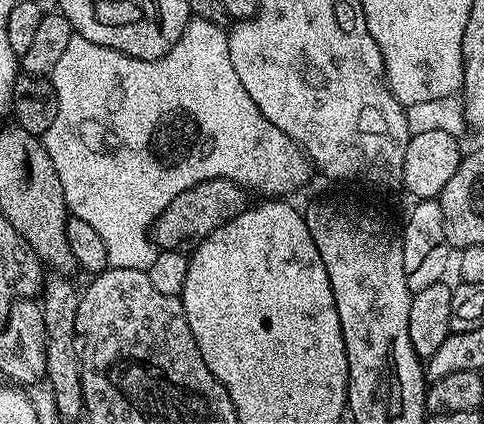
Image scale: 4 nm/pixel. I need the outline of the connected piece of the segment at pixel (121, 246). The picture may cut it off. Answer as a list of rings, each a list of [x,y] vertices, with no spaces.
[[[194,17],[172,51],[155,61],[141,61],[74,35],[56,63],[52,74],[56,93],[98,93],[98,105],[78,105],[78,115],[100,115],[130,147],[142,145],[142,157],[126,157],[126,153],[122,153],[122,157],[52,159],[52,167],[56,167],[56,175],[60,175],[60,187],[64,187],[67,210],[96,227],[100,239],[104,239],[104,251],[108,251],[111,269],[145,271],[150,268],[156,252],[152,240],[154,220],[180,191],[188,191],[188,187],[196,187],[196,183],[228,179],[251,194],[263,193],[261,196],[266,199],[282,199],[287,196],[285,193],[300,188],[312,174],[310,158],[301,147],[284,135],[280,127],[270,123],[260,107],[252,103],[248,91],[244,91],[244,83],[236,76],[228,55],[226,34],[223,26]]]

